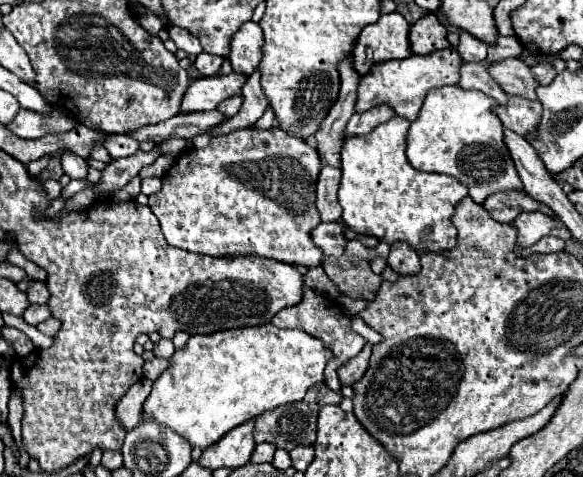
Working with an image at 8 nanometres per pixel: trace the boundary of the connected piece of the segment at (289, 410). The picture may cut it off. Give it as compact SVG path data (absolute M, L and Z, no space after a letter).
M313 385L305 395L305 401L297 401L297 405L283 405L281 409L273 409L273 413L265 413L265 417L257 417L253 439L255 443L273 443L279 449L291 451L297 445L313 445L317 439L317 413L325 405L325 397L343 397L341 393L331 391L327 385Z

